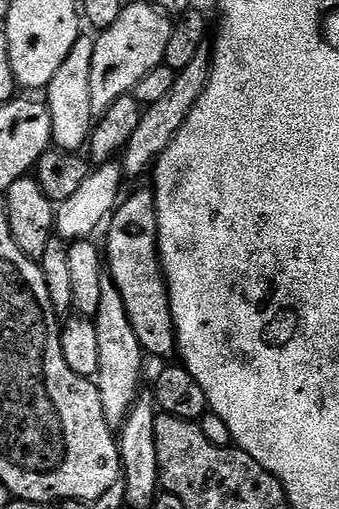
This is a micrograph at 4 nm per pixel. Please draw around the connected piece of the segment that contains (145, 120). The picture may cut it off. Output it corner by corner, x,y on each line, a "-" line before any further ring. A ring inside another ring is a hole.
205,44
198,47
198,55
194,55
194,60
188,66
178,70
174,79
174,87
170,87
170,92
160,102
147,106
141,112
138,127
135,129
134,135
130,135
130,143
122,154
125,178
140,177
147,169
149,172
155,166
157,159
164,154
166,147
174,139
174,135
178,135
178,131
182,131
182,123
186,123
190,111
194,111
194,107
206,87
211,70
212,50

